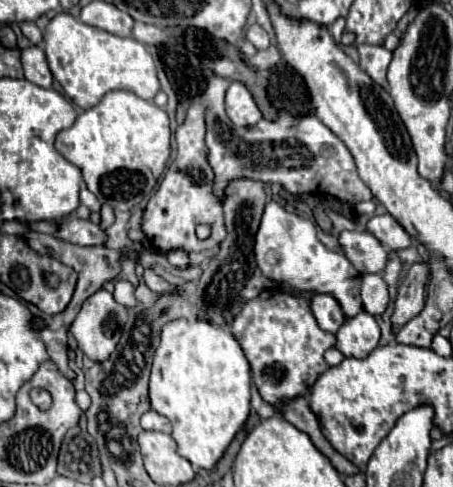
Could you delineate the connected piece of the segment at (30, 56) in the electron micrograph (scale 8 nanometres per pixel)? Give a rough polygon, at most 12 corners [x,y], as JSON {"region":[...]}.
{"region":[[41,47],[23,49],[25,79],[51,89],[53,73]]}

